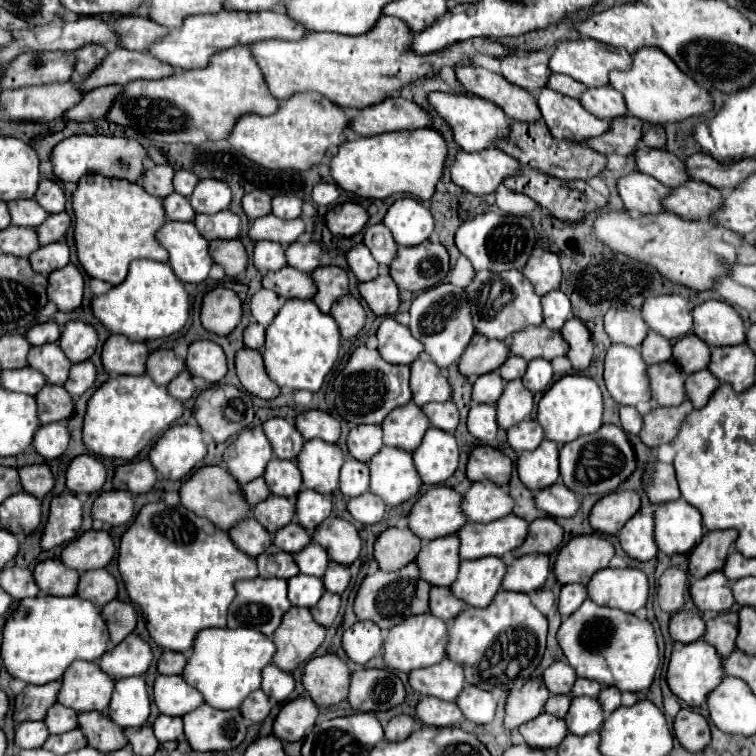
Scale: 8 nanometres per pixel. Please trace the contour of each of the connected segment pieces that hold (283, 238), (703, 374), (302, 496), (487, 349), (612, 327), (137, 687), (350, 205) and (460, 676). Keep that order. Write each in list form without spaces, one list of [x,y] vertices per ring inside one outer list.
[[[268,214],[268,216],[262,216],[252,222],[250,238],[272,240],[272,242],[280,242],[284,246],[290,246],[292,242],[298,240],[298,236],[304,232],[304,228],[306,228],[306,224],[302,222],[302,218],[286,220],[286,218],[278,218],[274,214]]]
[[[700,370],[700,372],[686,376],[686,394],[692,400],[694,408],[704,408],[712,396],[712,392],[716,392],[718,386],[720,386],[720,382],[708,370]]]
[[[300,490],[296,500],[296,518],[298,522],[312,534],[320,522],[324,522],[332,514],[332,500],[330,496],[312,492],[312,490]]]
[[[474,334],[458,366],[464,376],[482,376],[498,370],[508,356],[510,346],[504,340],[488,340],[486,336]]]
[[[610,308],[604,316],[604,326],[612,342],[624,342],[638,348],[648,334],[648,324],[636,308]]]
[[[132,676],[116,682],[108,716],[122,728],[142,726],[150,716],[150,696],[144,676]]]
[[[344,202],[328,210],[326,226],[336,236],[354,236],[366,226],[368,218],[370,214],[364,206],[354,204],[354,202]]]
[[[444,658],[440,664],[418,668],[410,672],[410,686],[422,696],[436,696],[440,700],[456,702],[466,680],[460,664]]]

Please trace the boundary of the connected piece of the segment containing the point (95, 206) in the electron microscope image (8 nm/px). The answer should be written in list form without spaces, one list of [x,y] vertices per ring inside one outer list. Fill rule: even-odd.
[[[90,174],[78,182],[78,190],[72,194],[72,204],[76,214],[74,238],[78,260],[88,276],[116,286],[126,278],[132,260],[150,258],[168,262],[168,252],[156,240],[156,232],[166,222],[164,204],[140,184]]]

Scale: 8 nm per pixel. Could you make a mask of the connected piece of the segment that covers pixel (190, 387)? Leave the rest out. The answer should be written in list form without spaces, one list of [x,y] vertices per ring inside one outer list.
[[[188,370],[180,372],[180,376],[176,376],[176,380],[172,380],[172,384],[168,384],[168,390],[176,400],[186,402],[196,390],[196,386],[192,382],[192,374]]]

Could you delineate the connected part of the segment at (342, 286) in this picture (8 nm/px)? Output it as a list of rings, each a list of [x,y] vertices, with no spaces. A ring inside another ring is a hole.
[[[320,266],[312,272],[312,278],[318,286],[314,302],[320,308],[320,312],[328,314],[332,304],[340,296],[348,294],[348,274],[338,266]]]

